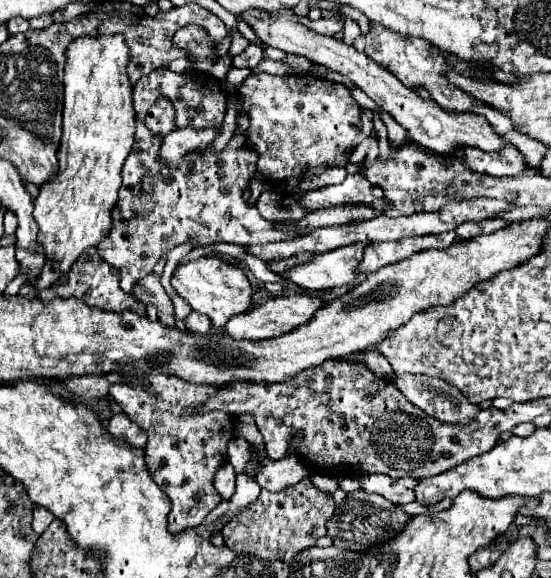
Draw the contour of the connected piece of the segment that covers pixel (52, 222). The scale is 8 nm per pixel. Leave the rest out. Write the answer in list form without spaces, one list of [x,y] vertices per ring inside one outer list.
[[[112,34],[112,36],[80,36],[76,40],[70,42],[70,46],[66,48],[66,68],[64,68],[64,136],[62,136],[62,144],[60,144],[60,172],[52,182],[46,182],[44,186],[40,186],[40,194],[34,200],[34,220],[38,222],[40,230],[38,230],[38,240],[44,246],[44,252],[48,256],[48,260],[58,260],[62,266],[62,272],[70,270],[70,266],[74,264],[74,260],[80,256],[87,248],[96,247],[102,240],[104,234],[110,228],[110,210],[114,206],[116,200],[116,192],[120,188],[120,170],[124,166],[124,160],[128,158],[132,144],[134,144],[134,122],[136,122],[136,112],[134,112],[134,104],[132,104],[132,84],[126,72],[126,66],[130,62],[130,48],[124,42],[122,34]]]

